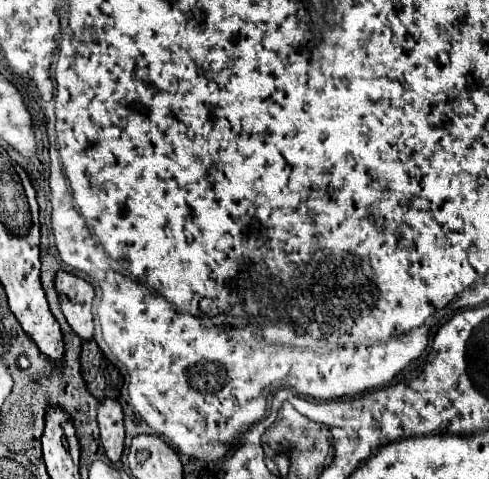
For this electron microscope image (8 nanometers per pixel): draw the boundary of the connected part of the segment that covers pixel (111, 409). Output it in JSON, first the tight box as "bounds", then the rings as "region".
{"bounds":[98,399,124,463],"region":[[[106,399],[98,405],[98,427],[100,441],[106,449],[106,455],[112,463],[120,461],[124,449],[124,425],[122,425],[122,407],[116,399]]]}

